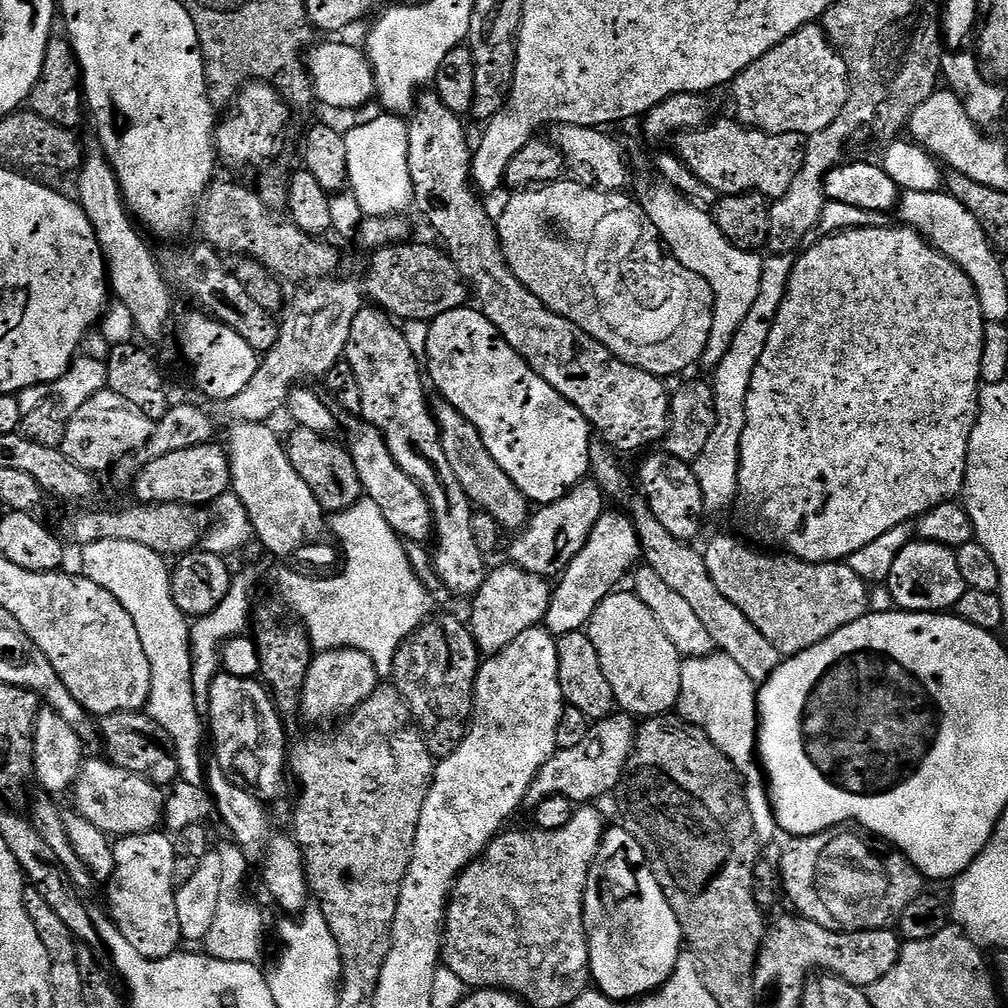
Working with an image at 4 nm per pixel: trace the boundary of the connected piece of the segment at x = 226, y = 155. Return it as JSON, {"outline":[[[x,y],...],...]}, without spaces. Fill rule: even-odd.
{"outline":[[[253,82],[239,89],[228,117],[216,126],[216,155],[232,168],[254,168],[272,157],[280,146],[288,107],[284,99],[266,82]]]}

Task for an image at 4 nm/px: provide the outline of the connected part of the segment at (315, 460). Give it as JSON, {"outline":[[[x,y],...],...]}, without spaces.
{"outline":[[[299,426],[291,429],[288,440],[286,436],[286,459],[298,470],[299,483],[306,489],[307,495],[316,499],[317,505],[325,513],[335,514],[354,506],[364,496],[362,478],[354,466],[354,458],[348,453],[343,443],[335,444],[332,438],[306,430]]]}

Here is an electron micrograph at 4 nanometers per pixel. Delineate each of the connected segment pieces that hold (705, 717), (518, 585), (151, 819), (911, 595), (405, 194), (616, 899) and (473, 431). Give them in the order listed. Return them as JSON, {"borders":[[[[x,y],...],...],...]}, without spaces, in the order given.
{"borders":[[[[723,654],[693,656],[680,665],[680,702],[678,715],[681,720],[698,726],[726,754],[744,782],[746,802],[750,806],[750,818],[754,818],[754,834],[757,840],[767,842],[778,836],[776,816],[772,813],[772,801],[768,795],[766,777],[758,763],[758,715],[757,685],[734,662]]],[[[513,564],[500,566],[485,575],[479,590],[473,595],[472,618],[468,620],[477,647],[485,655],[496,655],[522,631],[544,623],[544,615],[552,601],[553,585],[545,577]]],[[[85,759],[80,770],[80,777],[76,779],[75,811],[86,818],[86,822],[94,822],[98,830],[107,832],[109,837],[119,838],[133,836],[139,832],[151,832],[161,827],[164,819],[166,796],[161,785],[151,784],[146,778],[134,774],[130,770],[120,768],[111,759]]],[[[913,539],[912,543],[898,554],[894,570],[890,570],[886,588],[892,591],[892,600],[897,609],[906,612],[947,613],[955,609],[958,598],[968,591],[962,573],[958,571],[958,558],[955,551],[944,544],[929,540]]],[[[381,115],[357,128],[347,129],[344,141],[350,190],[341,190],[332,196],[330,218],[333,233],[341,232],[348,236],[352,232],[353,235],[365,217],[399,216],[413,207],[408,165],[408,124],[397,115]]],[[[623,826],[609,827],[598,846],[584,895],[584,925],[588,935],[591,983],[611,1000],[631,1002],[663,988],[685,947],[678,918],[666,898],[663,886],[652,873],[648,856]]],[[[442,398],[437,399],[437,404],[433,403],[430,409],[437,427],[440,428],[442,450],[446,450],[446,458],[449,459],[450,466],[454,466],[456,477],[462,482],[468,499],[479,511],[489,512],[505,533],[516,534],[527,528],[530,519],[530,502],[524,497],[522,490],[514,486],[510,474],[506,474],[502,466],[498,466],[498,462],[490,458],[490,450],[486,450],[482,442],[482,434],[478,434],[476,427]]]]}

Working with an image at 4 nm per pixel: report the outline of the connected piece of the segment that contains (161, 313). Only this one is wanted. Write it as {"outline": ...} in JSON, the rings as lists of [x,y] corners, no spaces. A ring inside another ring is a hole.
{"outline":[[[85,151],[84,160],[75,173],[75,199],[86,214],[96,235],[96,241],[100,243],[100,249],[104,252],[111,295],[119,303],[125,304],[130,314],[134,314],[136,331],[141,337],[160,340],[172,320],[172,292],[168,289],[169,281],[166,279],[165,271],[163,274],[160,270],[160,264],[156,261],[151,246],[140,237],[141,229],[137,221],[124,205],[124,195],[110,162],[104,157],[103,151],[95,151]]]}

